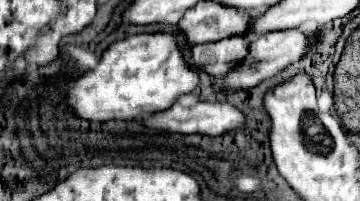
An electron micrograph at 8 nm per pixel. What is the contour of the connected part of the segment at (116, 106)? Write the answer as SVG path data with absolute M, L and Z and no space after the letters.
M137 33L113 43L99 65L71 83L67 93L69 109L91 121L141 119L171 107L177 97L199 87L199 73L183 59L173 33Z

